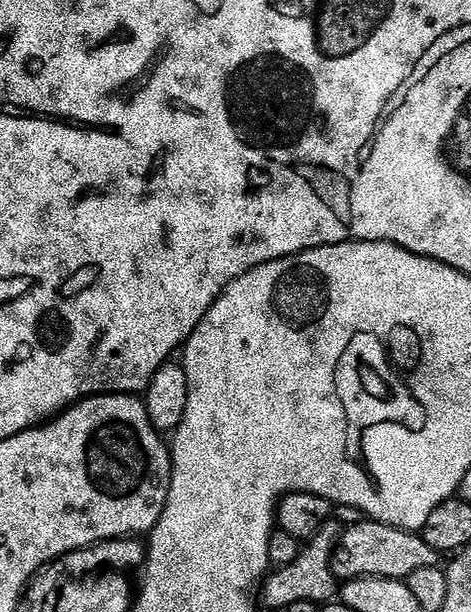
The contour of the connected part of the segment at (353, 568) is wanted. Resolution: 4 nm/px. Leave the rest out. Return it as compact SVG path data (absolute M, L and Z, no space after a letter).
M364 521L351 526L344 526L339 543L333 549L331 568L336 580L364 579L377 577L378 579L407 580L409 573L416 569L429 569L440 566L440 552L429 549L425 545L422 534L414 531L402 531L384 523Z

